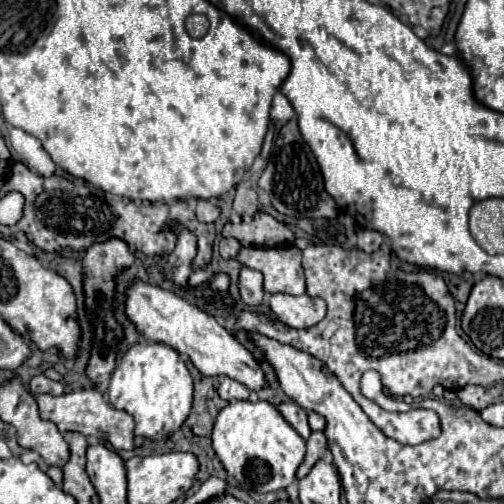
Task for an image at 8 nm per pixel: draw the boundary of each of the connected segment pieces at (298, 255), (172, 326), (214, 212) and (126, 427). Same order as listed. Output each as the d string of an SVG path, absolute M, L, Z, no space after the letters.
M296 245L286 247L240 247L236 261L250 269L258 269L264 275L264 293L290 293L290 295L302 295L306 293L306 287L302 289L304 281L304 269L302 269L302 251Z
M136 281L132 283L126 299L126 315L136 323L136 327L144 333L148 341L164 343L178 353L184 353L190 357L194 367L206 375L206 377L218 377L226 375L230 379L240 381L252 391L258 391L266 387L266 377L256 361L254 353L246 349L232 333L228 333L212 315L206 311L190 305L186 299L178 297L172 291L166 291L152 283Z
M199 199L197 207L196 216L200 222L213 223L220 215L220 208L213 205L209 200Z
M78 389L72 393L64 393L60 397L54 395L34 395L38 403L38 411L42 419L54 421L60 433L78 431L84 437L98 437L100 441L110 443L114 449L134 449L134 419L126 411L114 409L108 401L104 401L102 393L96 389Z

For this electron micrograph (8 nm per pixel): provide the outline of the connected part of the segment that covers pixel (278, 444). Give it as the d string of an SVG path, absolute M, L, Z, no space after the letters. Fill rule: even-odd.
M230 401L216 415L212 429L212 449L216 451L226 473L250 493L268 493L286 489L296 481L306 443L282 413L268 401Z

